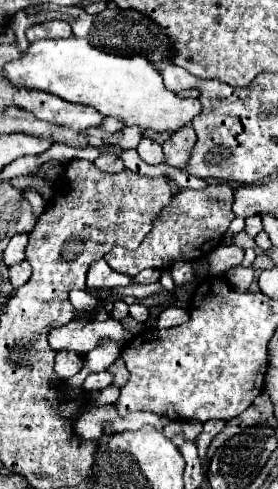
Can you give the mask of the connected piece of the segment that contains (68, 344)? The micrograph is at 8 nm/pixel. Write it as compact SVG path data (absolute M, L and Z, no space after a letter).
M106 319L106 321L88 321L86 325L80 321L72 321L64 327L58 327L54 331L50 331L50 347L54 351L58 349L74 349L76 353L88 353L92 351L102 337L110 337L116 343L124 343L122 339L122 325L114 319Z

